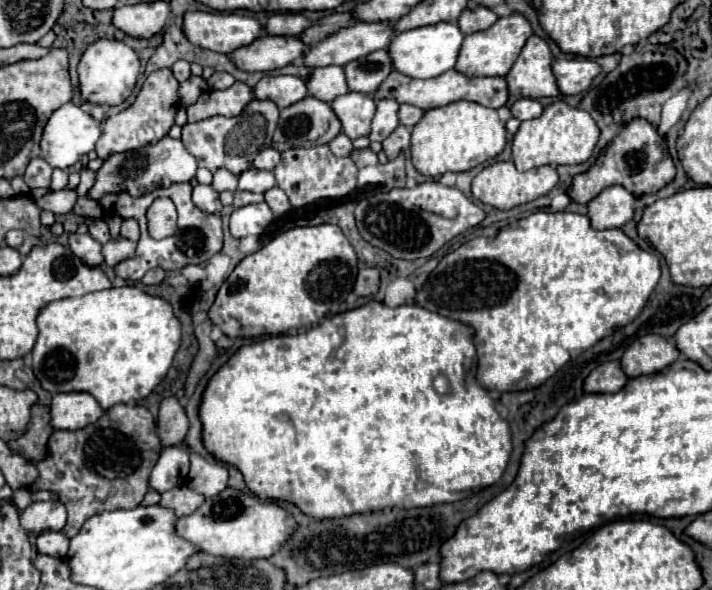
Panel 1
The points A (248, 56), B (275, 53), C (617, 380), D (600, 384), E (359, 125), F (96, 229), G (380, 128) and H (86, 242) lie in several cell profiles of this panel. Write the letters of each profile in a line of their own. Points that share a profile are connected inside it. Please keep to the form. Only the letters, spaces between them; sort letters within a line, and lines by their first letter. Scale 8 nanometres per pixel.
A B
C D
E
F
G
H

